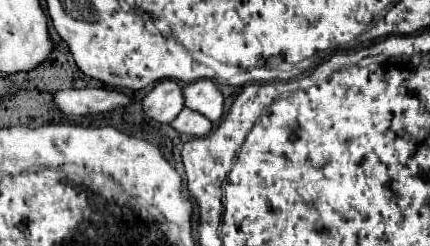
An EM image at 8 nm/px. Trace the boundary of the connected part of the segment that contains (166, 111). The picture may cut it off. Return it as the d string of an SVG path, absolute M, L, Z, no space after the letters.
M157 83L143 97L143 113L157 123L171 123L183 109L183 89L177 83Z

